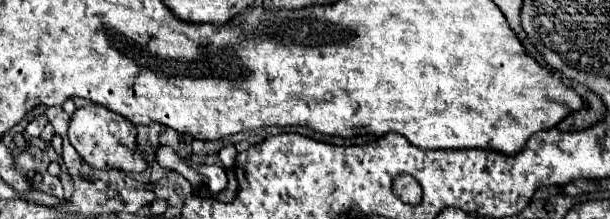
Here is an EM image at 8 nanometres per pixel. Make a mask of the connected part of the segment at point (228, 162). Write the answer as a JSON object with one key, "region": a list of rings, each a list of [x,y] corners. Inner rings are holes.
{"region":[[[223,146],[219,150],[219,158],[221,158],[221,162],[223,162],[225,168],[233,168],[235,166],[235,158],[237,158],[235,146]]]}

